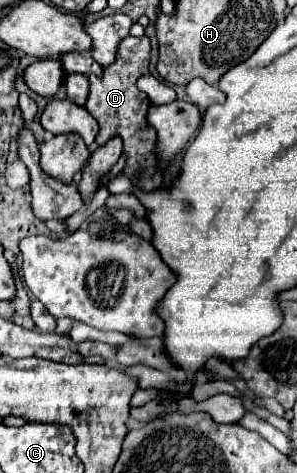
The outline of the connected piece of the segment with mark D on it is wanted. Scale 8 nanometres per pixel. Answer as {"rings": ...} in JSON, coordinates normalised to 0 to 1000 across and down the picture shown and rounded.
{"rings":[[[428,78],[401,95],[394,133],[380,142],[360,142],[340,163],[306,159],[306,197],[293,209],[293,235],[327,252],[333,260],[333,285],[327,307],[354,307],[380,290],[407,290],[421,307],[421,357],[414,366],[448,378],[475,404],[515,404],[542,395],[549,374],[542,362],[522,353],[515,336],[515,302],[522,302],[522,277],[495,260],[495,230],[502,230],[502,205],[461,188],[461,167],[475,159],[502,154],[502,125],[508,125],[508,91],[502,78]]]}

